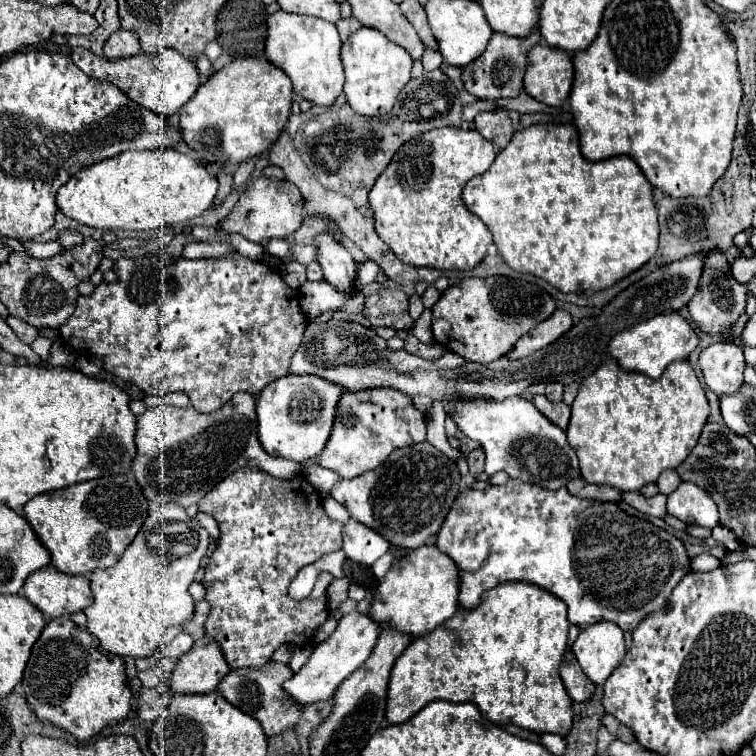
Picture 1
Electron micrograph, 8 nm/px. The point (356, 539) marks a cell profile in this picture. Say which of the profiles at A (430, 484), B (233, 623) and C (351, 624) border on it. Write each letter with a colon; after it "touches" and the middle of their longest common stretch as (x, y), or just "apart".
A: touches (373, 531)
B: touches (342, 536)
C: apart

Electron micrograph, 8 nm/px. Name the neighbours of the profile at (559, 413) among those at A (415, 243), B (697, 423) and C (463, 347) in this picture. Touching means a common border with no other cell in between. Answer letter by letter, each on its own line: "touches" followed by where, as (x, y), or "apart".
A: apart
B: touches (569, 418)
C: apart

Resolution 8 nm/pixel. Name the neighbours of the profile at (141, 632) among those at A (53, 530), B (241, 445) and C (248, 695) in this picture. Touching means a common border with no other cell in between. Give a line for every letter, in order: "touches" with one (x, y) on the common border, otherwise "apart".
A: touches (123, 552)
B: touches (180, 505)
C: apart

